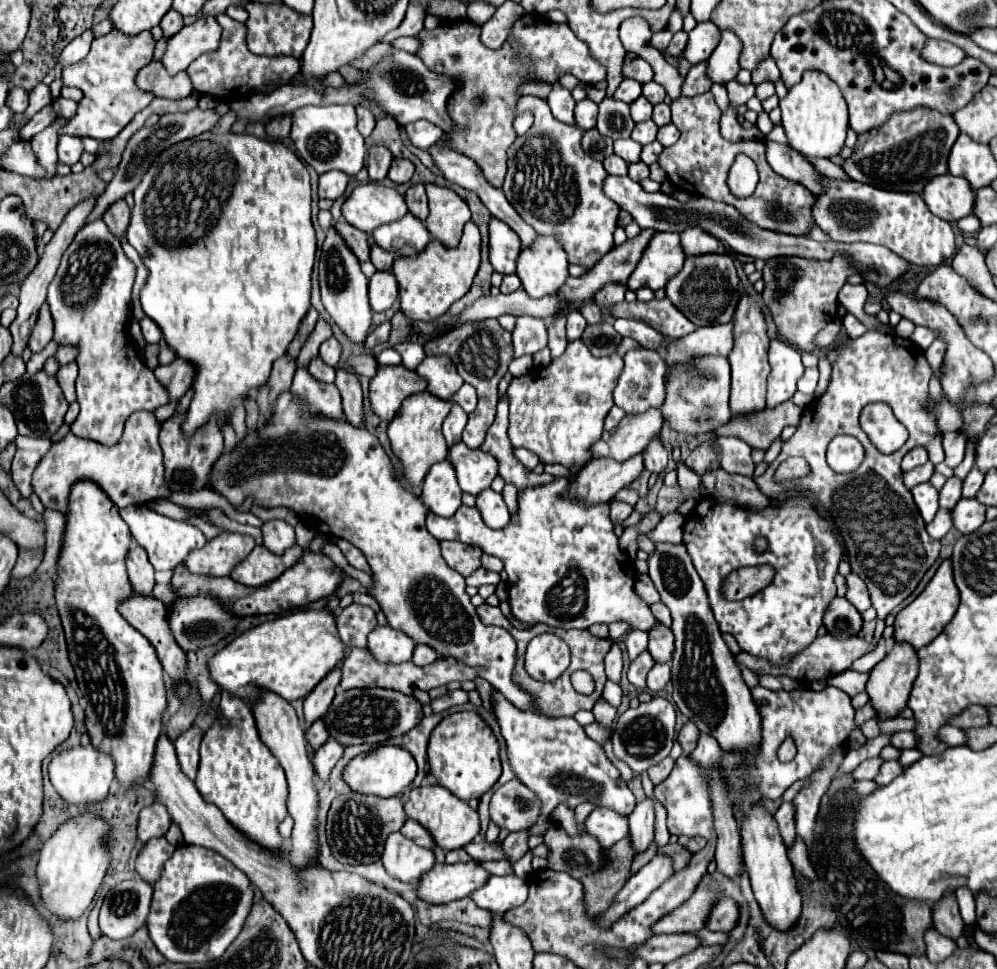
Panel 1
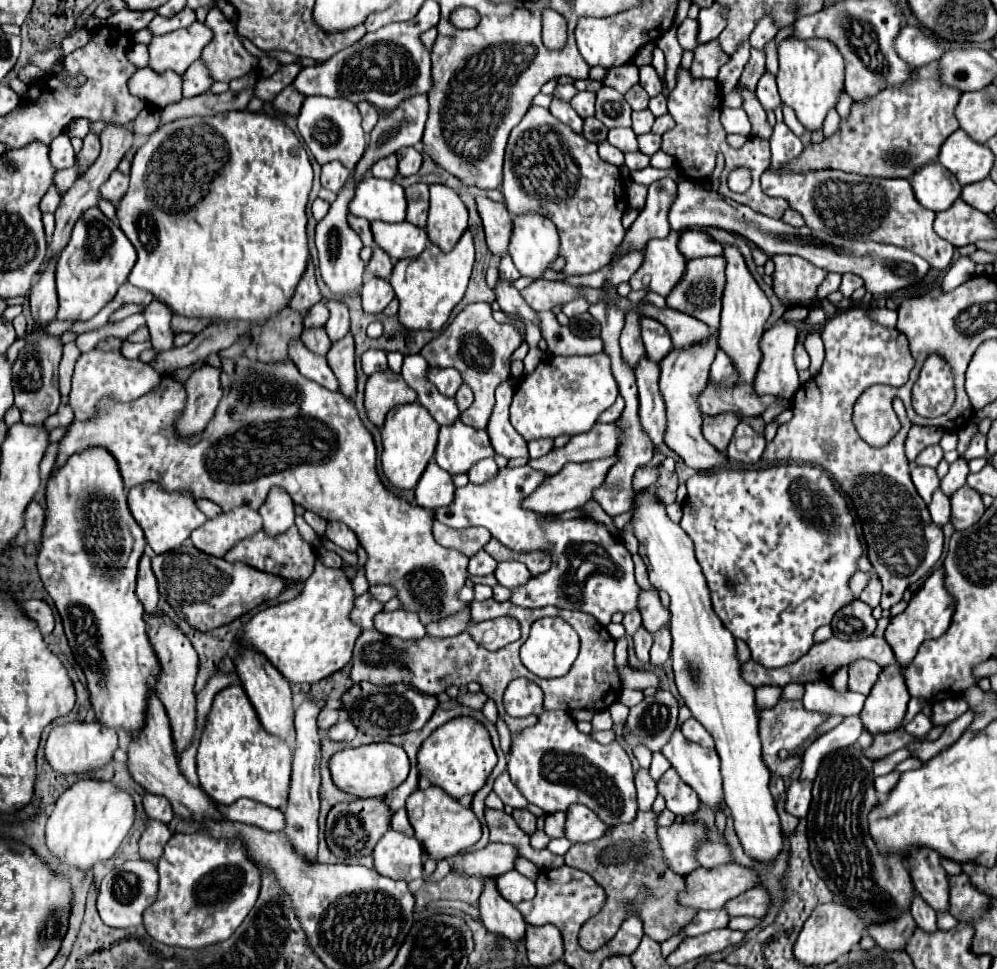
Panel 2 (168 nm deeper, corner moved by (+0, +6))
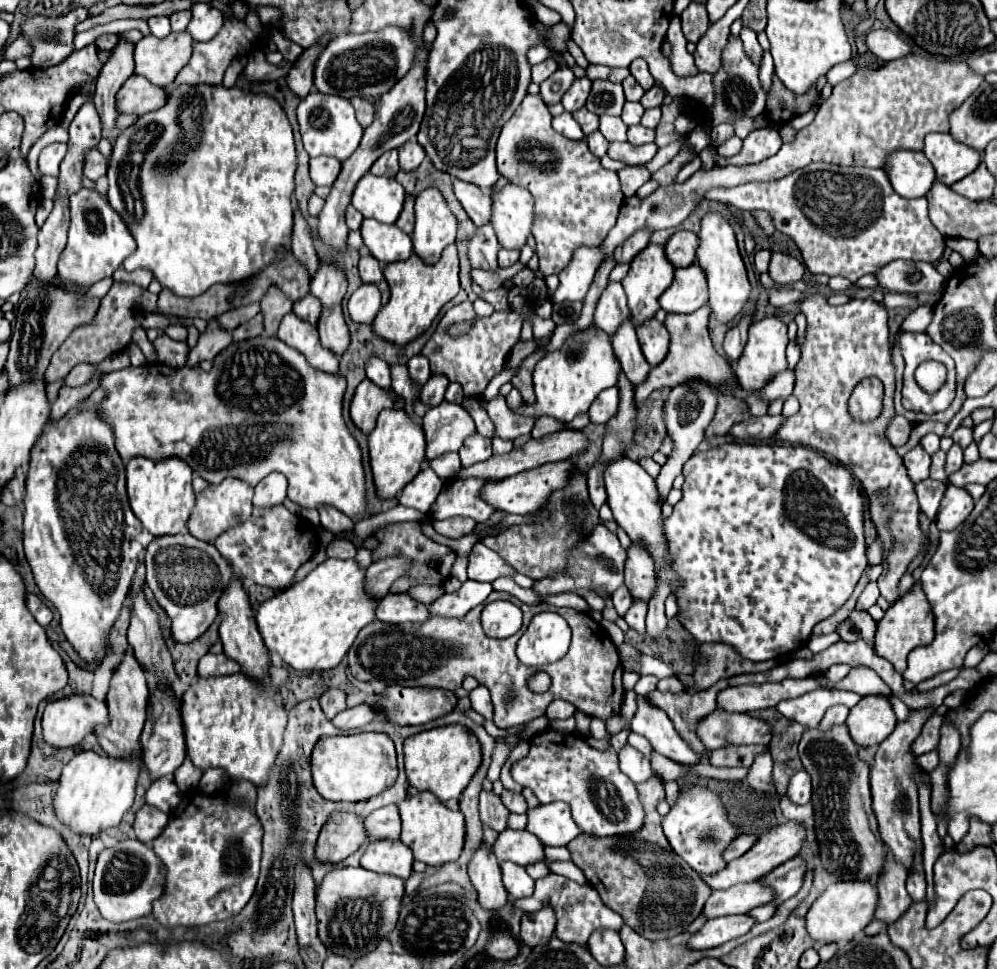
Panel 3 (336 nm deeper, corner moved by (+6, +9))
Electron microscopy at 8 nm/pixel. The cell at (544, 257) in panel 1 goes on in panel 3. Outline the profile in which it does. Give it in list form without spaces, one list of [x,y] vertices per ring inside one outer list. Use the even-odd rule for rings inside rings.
[[[507,183],[501,189],[493,189],[493,229],[497,233],[497,239],[501,247],[505,249],[521,249],[527,241],[527,235],[531,235],[531,225],[533,225],[533,197],[529,191],[521,185]]]

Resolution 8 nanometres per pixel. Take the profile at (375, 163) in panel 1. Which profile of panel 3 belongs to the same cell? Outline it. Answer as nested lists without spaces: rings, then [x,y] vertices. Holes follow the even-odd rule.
[[[395,149],[381,155],[371,167],[373,175],[385,175],[385,177],[395,177],[397,171],[399,171],[399,163],[397,163],[397,151]]]

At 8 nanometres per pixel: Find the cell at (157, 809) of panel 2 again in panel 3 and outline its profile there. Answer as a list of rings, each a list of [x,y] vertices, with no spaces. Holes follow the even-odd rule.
[[[161,777],[161,779],[153,781],[151,787],[147,789],[145,799],[149,805],[157,807],[163,813],[171,813],[173,807],[177,807],[181,801],[179,789],[177,789],[175,781],[171,781],[169,777]]]

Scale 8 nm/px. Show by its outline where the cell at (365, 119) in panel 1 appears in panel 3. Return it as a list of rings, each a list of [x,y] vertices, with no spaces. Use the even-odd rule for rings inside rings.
[[[353,97],[351,103],[357,111],[357,121],[361,123],[361,127],[369,127],[369,123],[373,121],[373,105],[367,99],[361,99],[361,97]]]

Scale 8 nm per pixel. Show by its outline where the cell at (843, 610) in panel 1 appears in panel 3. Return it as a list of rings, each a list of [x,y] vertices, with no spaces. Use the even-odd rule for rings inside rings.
[[[853,611],[839,627],[837,633],[843,641],[873,641],[875,637],[875,621],[867,611]]]

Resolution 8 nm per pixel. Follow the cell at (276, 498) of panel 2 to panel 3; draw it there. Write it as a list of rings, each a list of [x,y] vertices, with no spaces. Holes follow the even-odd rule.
[[[271,473],[255,487],[253,503],[257,507],[273,507],[281,505],[287,497],[287,479],[281,473]]]

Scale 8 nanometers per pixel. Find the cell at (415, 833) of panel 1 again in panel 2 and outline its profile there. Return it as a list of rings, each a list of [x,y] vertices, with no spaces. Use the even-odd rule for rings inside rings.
[[[401,808],[401,810],[397,810],[397,812],[393,814],[393,818],[391,818],[391,828],[397,830],[397,832],[403,832],[403,834],[413,836],[413,826],[411,826],[411,822],[409,822],[409,818],[407,818],[407,810],[405,810],[405,808]]]

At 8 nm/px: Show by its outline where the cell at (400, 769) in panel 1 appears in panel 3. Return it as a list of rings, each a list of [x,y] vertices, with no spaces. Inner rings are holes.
[[[353,733],[321,737],[311,755],[313,785],[329,801],[365,801],[389,789],[397,779],[395,745],[387,733]]]

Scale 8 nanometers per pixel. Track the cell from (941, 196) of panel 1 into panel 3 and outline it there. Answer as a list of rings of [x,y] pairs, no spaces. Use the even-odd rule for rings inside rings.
[[[895,149],[885,159],[883,169],[889,175],[893,189],[905,199],[927,195],[927,191],[935,183],[933,165],[929,163],[929,159],[925,159],[921,151]]]

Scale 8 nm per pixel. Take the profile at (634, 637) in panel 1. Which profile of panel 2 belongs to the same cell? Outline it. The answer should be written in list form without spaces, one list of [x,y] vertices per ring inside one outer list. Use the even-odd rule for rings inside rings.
[[[635,610],[633,614],[627,614],[627,616],[623,618],[623,626],[625,626],[627,636],[633,636],[635,630],[639,630],[639,626],[641,626],[641,614],[639,614],[637,610]]]

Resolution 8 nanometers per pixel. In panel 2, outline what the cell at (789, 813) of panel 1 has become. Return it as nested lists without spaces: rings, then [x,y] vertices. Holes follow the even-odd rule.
[[[793,780],[791,786],[787,788],[787,798],[785,798],[785,812],[795,816],[795,818],[805,818],[811,802],[811,784]]]

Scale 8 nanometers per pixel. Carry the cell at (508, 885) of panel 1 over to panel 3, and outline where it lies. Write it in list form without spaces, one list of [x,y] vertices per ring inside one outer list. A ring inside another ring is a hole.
[[[505,861],[505,863],[501,863],[501,871],[503,871],[503,885],[511,897],[519,899],[519,897],[533,895],[535,881],[529,877],[529,873],[525,871],[523,865]]]

